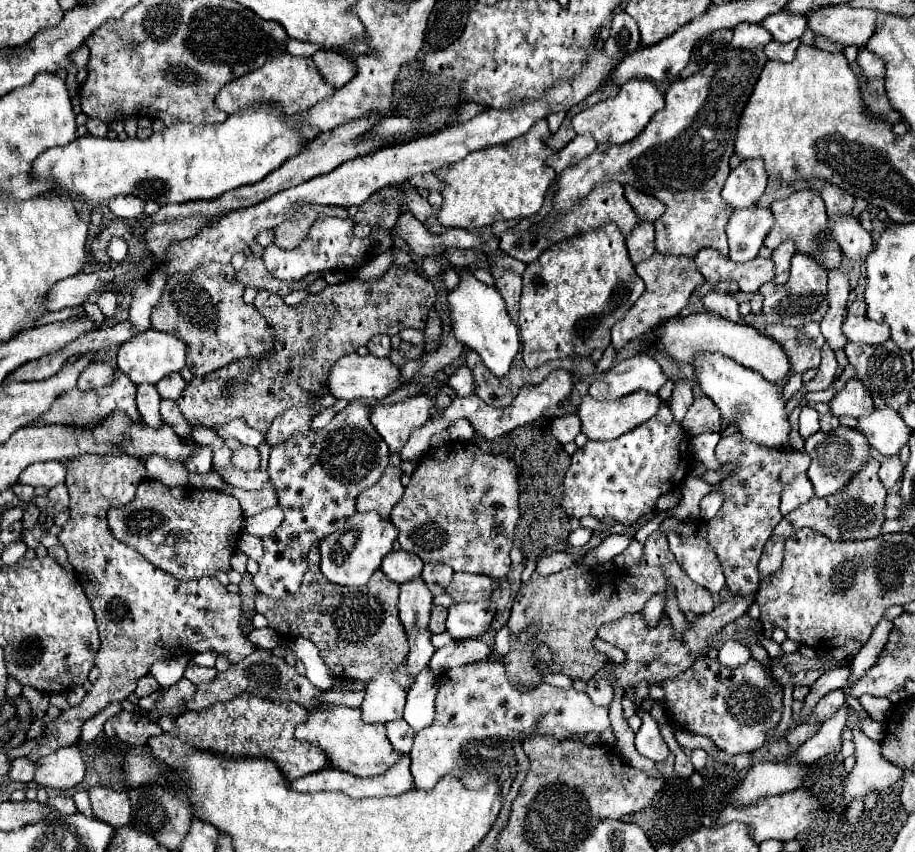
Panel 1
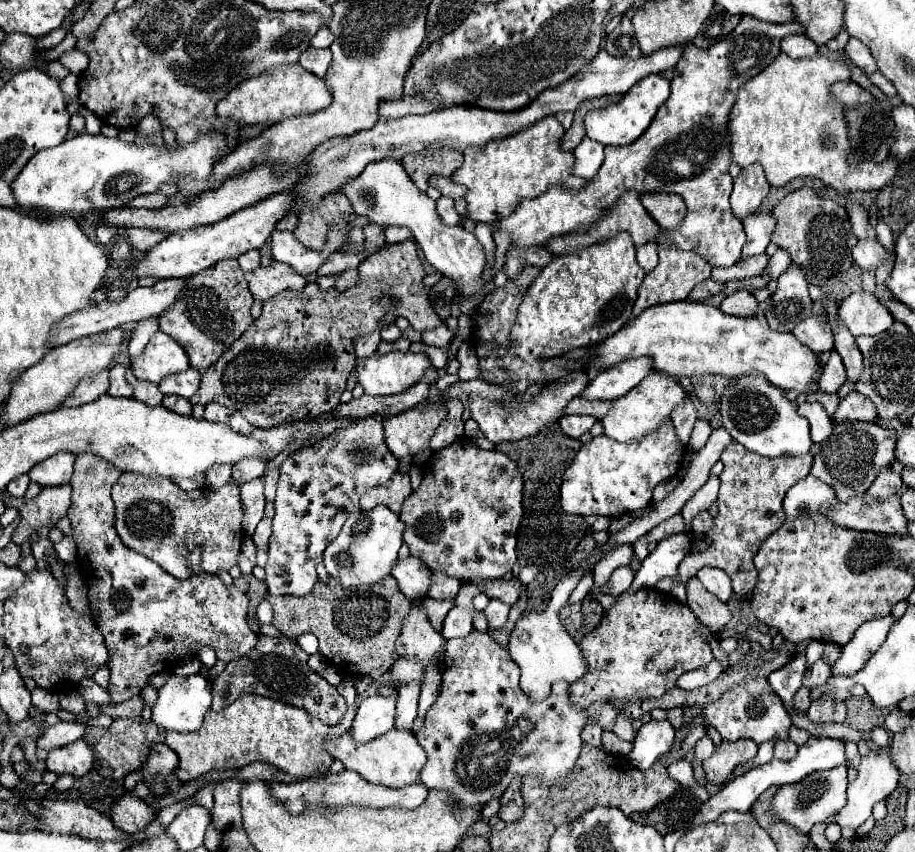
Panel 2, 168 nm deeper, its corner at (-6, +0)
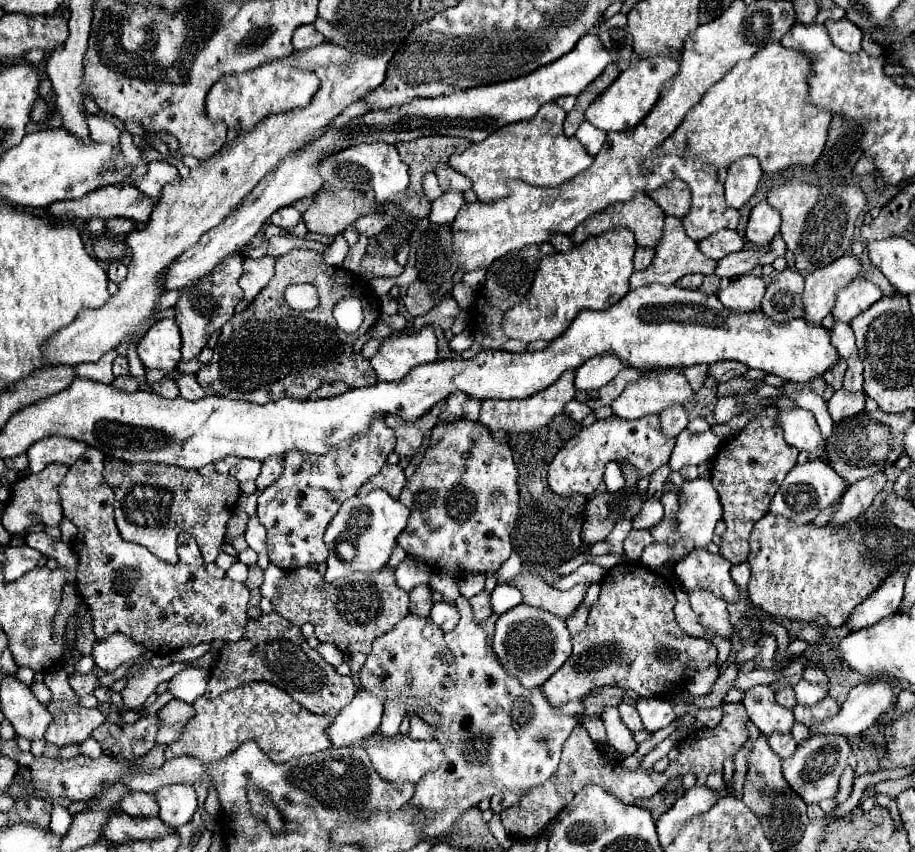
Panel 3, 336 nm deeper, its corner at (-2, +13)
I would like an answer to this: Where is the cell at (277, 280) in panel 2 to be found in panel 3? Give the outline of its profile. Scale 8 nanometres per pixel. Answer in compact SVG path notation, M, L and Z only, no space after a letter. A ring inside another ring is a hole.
M263 256L263 258L245 258L243 260L243 276L239 278L239 286L243 288L243 298L245 302L253 302L255 296L269 284L273 278L273 256Z

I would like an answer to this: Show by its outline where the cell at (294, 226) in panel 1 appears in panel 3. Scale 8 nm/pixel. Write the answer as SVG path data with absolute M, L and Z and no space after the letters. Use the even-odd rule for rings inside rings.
M337 190L333 194L317 194L315 204L303 214L309 232L337 236L357 218L377 212L373 192Z

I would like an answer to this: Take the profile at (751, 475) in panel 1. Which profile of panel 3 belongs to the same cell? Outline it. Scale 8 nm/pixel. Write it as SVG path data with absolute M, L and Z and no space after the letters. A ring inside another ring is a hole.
M767 408L761 416L751 420L741 432L725 440L711 462L711 482L719 492L723 504L723 520L727 524L721 536L721 556L731 564L745 562L749 556L749 534L755 522L767 514L769 502L785 480L787 472L797 464L799 450L789 446L783 430L777 424L777 408Z

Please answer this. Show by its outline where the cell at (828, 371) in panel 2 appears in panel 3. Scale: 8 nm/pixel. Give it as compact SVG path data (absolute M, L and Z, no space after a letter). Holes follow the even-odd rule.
M839 358L839 362L831 368L831 370L827 370L825 372L825 382L837 392L837 390L841 390L841 386L843 386L843 376L845 376L845 370L847 370L847 362L843 360L843 358Z

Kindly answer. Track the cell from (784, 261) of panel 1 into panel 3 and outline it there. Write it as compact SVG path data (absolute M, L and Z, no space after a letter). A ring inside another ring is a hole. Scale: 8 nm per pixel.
M741 250L741 252L731 252L725 254L715 268L715 276L719 278L735 278L741 274L749 274L757 264L759 264L761 250Z

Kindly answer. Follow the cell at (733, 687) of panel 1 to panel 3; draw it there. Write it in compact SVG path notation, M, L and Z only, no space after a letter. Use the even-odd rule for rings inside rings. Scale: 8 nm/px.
M755 686L745 692L743 704L749 712L749 720L761 730L761 734L771 736L773 732L789 734L795 720L789 708L783 708L775 700L771 686Z

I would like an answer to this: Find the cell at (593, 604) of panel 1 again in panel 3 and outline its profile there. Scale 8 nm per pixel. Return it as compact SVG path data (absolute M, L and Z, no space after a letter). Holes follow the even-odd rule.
M689 592L691 608L699 616L699 624L707 628L713 634L719 634L723 638L731 638L733 626L729 624L729 612L727 602L721 598L715 598L711 592Z

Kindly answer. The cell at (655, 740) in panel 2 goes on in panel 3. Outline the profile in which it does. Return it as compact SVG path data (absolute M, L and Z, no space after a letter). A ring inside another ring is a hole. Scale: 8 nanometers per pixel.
M637 698L635 708L641 714L641 720L645 724L645 730L657 732L671 722L675 722L675 712L673 712L673 702L663 700L663 698Z

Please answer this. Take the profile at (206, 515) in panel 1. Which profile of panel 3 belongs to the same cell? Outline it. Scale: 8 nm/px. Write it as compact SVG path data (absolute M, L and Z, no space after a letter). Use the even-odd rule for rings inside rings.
M113 458L105 462L103 476L115 492L115 522L127 542L137 542L173 564L177 562L177 536L189 532L195 534L203 560L215 562L225 538L225 524L241 492L237 480L219 472L203 476L171 464L127 464Z

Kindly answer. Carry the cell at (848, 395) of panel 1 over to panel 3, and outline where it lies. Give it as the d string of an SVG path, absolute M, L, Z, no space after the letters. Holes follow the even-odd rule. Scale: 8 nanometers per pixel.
M837 390L827 404L829 404L829 414L831 414L833 422L837 424L845 418L851 418L851 416L859 414L865 408L865 394L863 392L853 394L853 392Z

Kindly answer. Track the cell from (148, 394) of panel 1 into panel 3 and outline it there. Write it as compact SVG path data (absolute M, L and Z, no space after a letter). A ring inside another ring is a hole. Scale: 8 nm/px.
M131 374L117 376L117 378L113 378L111 386L117 390L123 390L123 392L133 392L133 390L137 390L137 380Z

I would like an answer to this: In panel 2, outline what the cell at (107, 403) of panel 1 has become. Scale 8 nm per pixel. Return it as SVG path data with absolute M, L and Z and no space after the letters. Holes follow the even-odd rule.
M113 365L111 367L111 389L109 389L109 395L133 399L133 387L127 383L125 373L127 373L125 365Z

